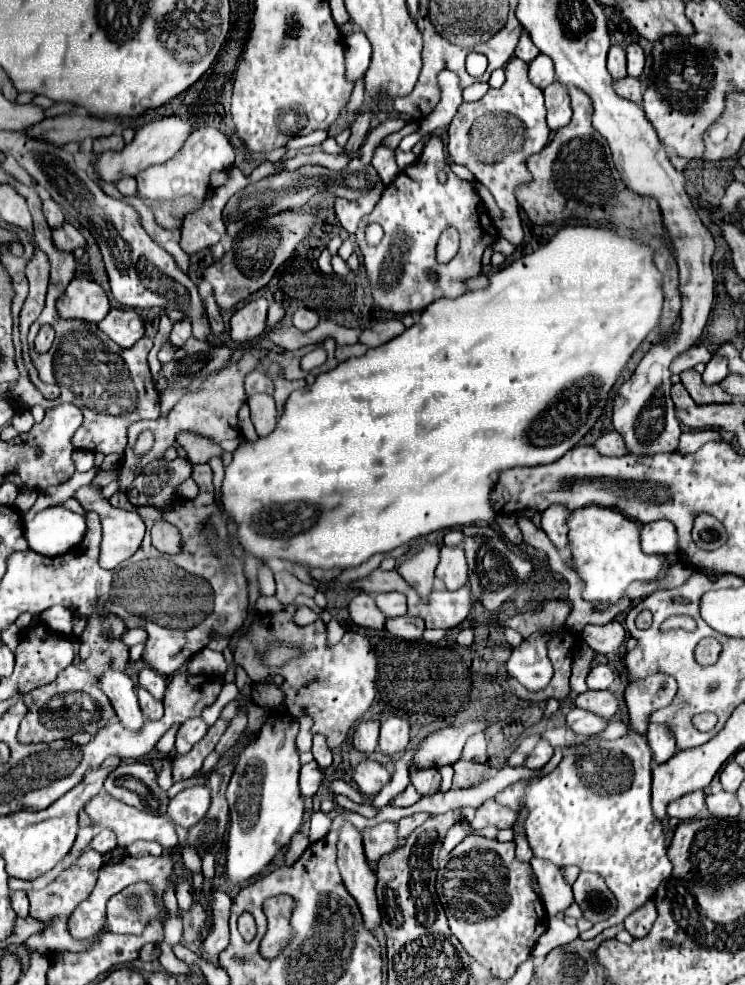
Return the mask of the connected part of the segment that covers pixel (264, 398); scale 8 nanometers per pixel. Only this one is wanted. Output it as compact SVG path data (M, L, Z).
M255 394L247 399L247 405L252 412L252 422L260 436L266 436L276 426L276 404L272 395Z

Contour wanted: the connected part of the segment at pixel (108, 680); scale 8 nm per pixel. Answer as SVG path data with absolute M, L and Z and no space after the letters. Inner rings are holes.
M110 668L108 672L102 674L100 688L110 698L110 704L120 722L130 730L142 730L146 720L140 710L140 704L134 692L134 684L128 678L128 674L116 668Z

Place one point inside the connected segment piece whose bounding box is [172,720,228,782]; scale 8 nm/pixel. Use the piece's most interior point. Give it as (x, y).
(184, 766)

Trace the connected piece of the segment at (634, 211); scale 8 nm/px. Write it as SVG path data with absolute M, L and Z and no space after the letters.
M570 86L568 96L572 102L572 122L560 130L556 130L554 140L542 148L542 152L532 154L528 158L528 170L532 172L532 184L518 188L516 198L518 204L526 210L528 218L534 224L556 224L568 220L582 222L602 222L612 224L612 228L620 236L630 236L640 240L654 250L654 266L662 272L662 292L664 292L664 310L660 316L660 330L664 334L672 334L672 328L680 316L680 292L678 292L678 268L674 256L664 240L662 214L654 198L640 196L624 186L618 170L614 168L610 148L606 140L592 126L592 102L590 98Z

